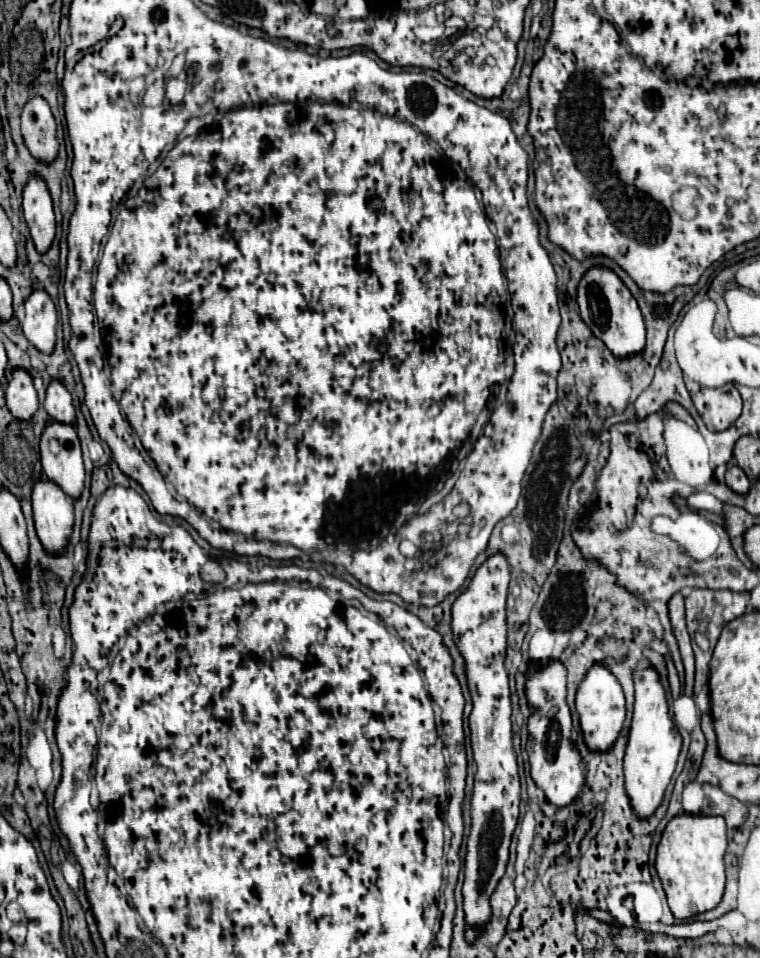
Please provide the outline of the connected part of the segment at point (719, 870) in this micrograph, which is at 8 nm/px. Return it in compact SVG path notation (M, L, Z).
M681 814L681 816L675 816L667 824L667 828L663 830L661 842L657 846L655 868L661 878L663 890L667 894L669 908L677 920L687 920L687 918L693 918L697 914L703 914L703 912L719 906L719 902L723 898L723 890L725 890L725 864L723 864L725 848L727 848L727 828L725 828L725 820L721 816Z

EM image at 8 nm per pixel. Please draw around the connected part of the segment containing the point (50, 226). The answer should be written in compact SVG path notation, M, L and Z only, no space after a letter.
M31 176L23 188L23 214L39 252L45 252L55 236L53 198L43 176Z

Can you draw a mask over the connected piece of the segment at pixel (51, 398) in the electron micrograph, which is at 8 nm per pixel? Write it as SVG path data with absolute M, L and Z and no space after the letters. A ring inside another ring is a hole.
M51 380L47 386L47 398L45 398L45 410L53 420L73 424L75 422L75 410L71 402L71 394L67 392L65 384L61 380Z

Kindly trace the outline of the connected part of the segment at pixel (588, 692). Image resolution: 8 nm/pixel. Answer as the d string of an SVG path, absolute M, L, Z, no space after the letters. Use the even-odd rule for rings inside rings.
M595 662L585 678L579 684L577 690L577 712L579 712L579 724L585 734L585 742L591 750L609 750L613 742L617 740L621 726L625 722L625 696L621 692L621 684L617 684L617 678L613 672L603 664Z

